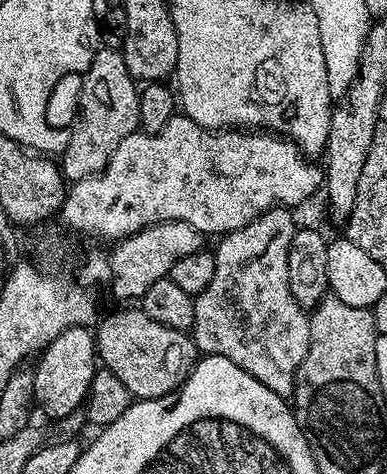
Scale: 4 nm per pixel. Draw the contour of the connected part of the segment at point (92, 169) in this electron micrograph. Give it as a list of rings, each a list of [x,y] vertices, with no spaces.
[[[98,47],[91,66],[83,74],[78,114],[69,128],[69,141],[60,153],[59,167],[66,181],[99,174],[107,166],[119,142],[139,128],[139,84],[127,70],[123,54],[116,48]]]

